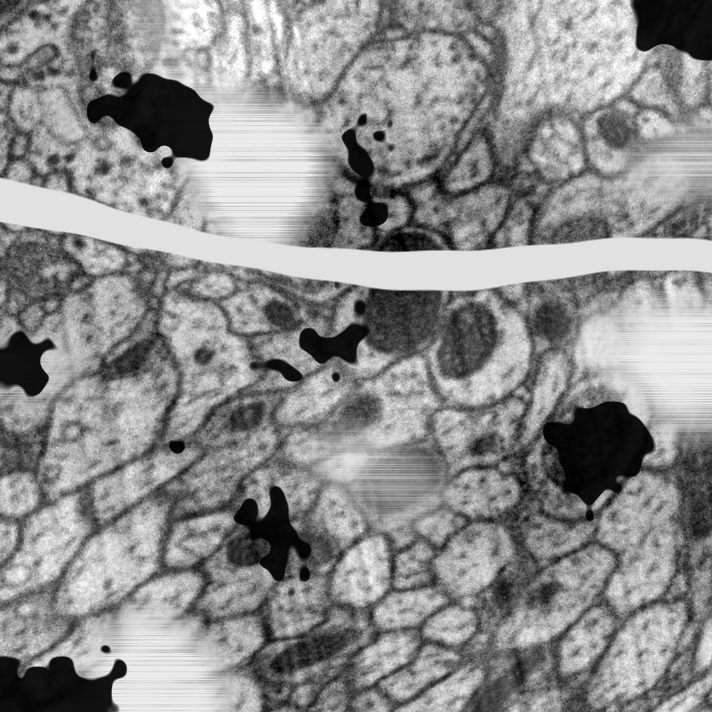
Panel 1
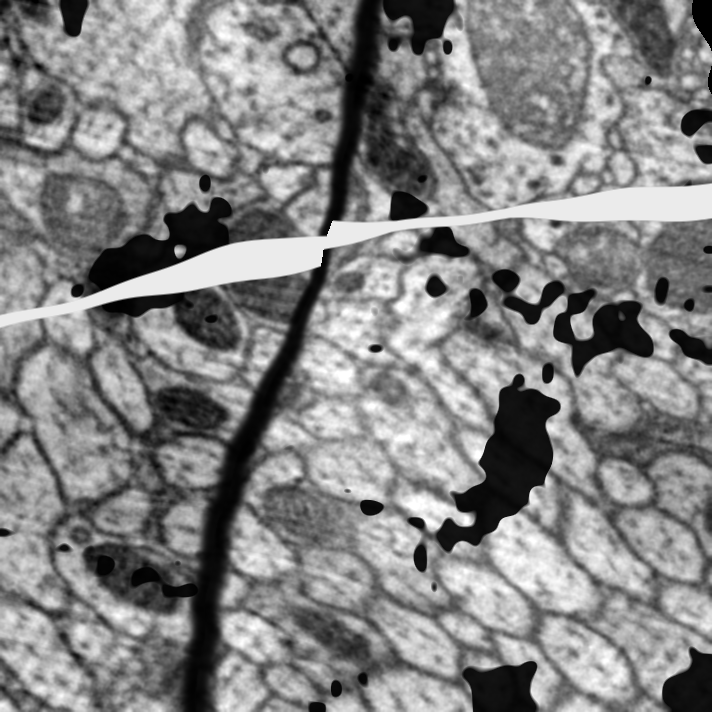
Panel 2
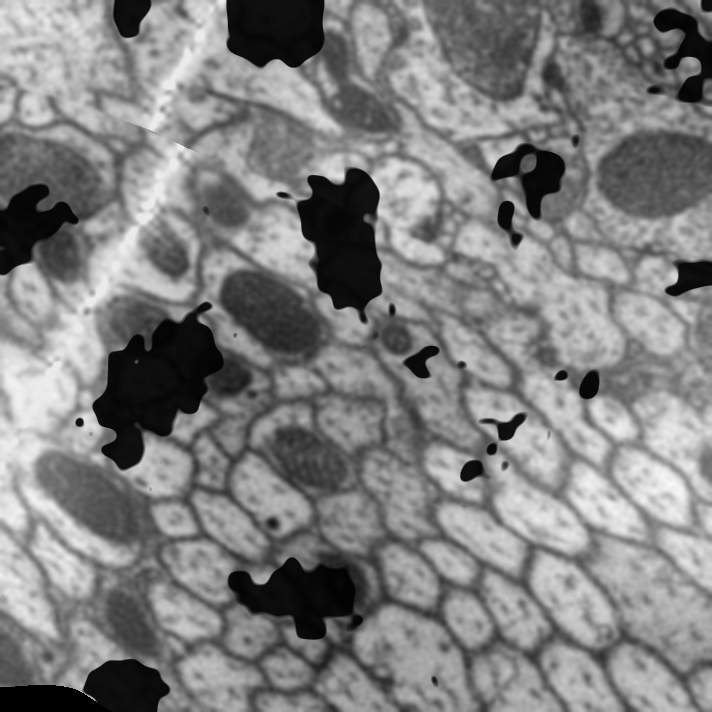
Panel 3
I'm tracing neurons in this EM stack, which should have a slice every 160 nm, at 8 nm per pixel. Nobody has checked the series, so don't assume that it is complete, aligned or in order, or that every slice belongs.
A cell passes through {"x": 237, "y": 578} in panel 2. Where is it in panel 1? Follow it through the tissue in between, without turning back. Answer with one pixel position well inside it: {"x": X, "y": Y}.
{"x": 400, "y": 609}

